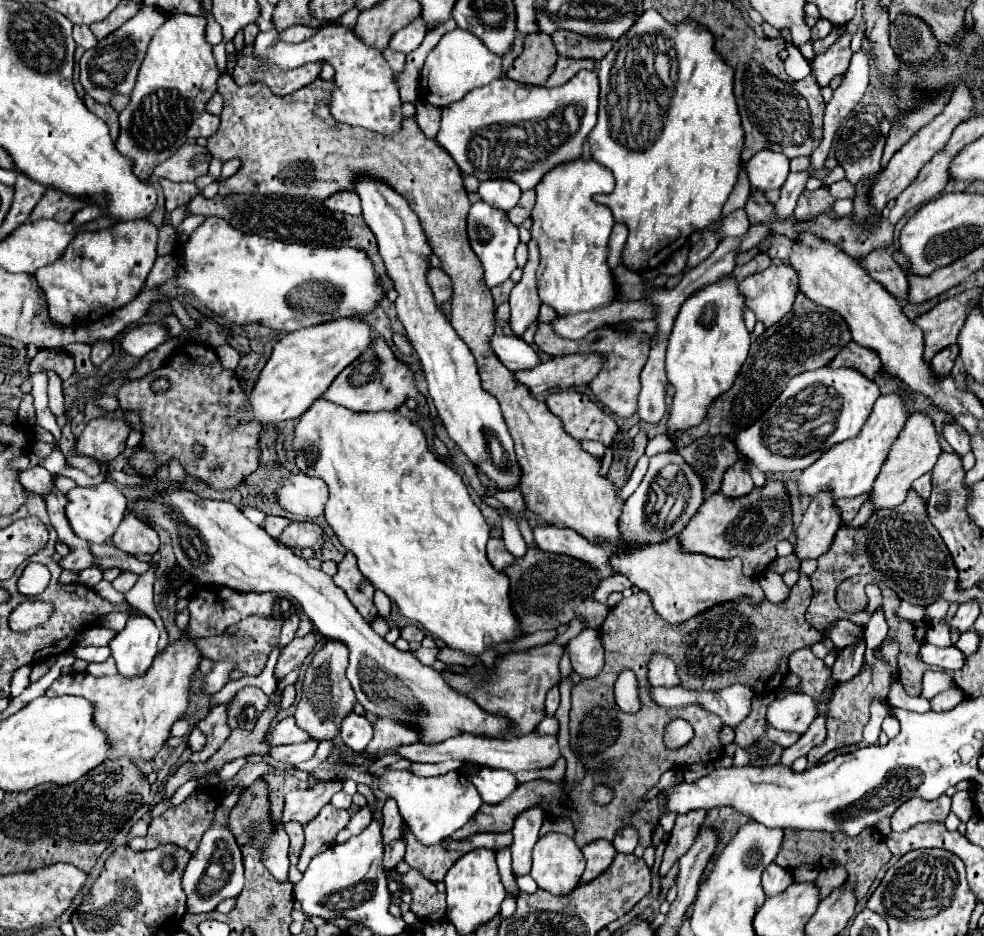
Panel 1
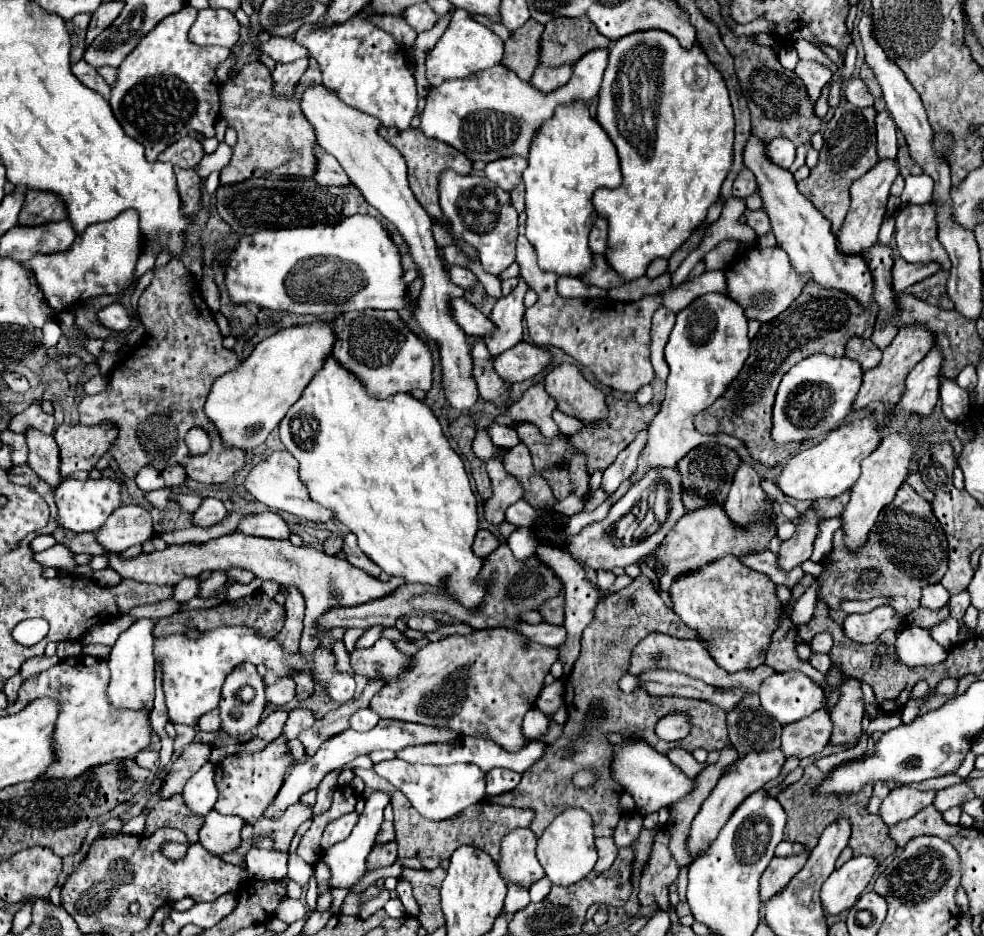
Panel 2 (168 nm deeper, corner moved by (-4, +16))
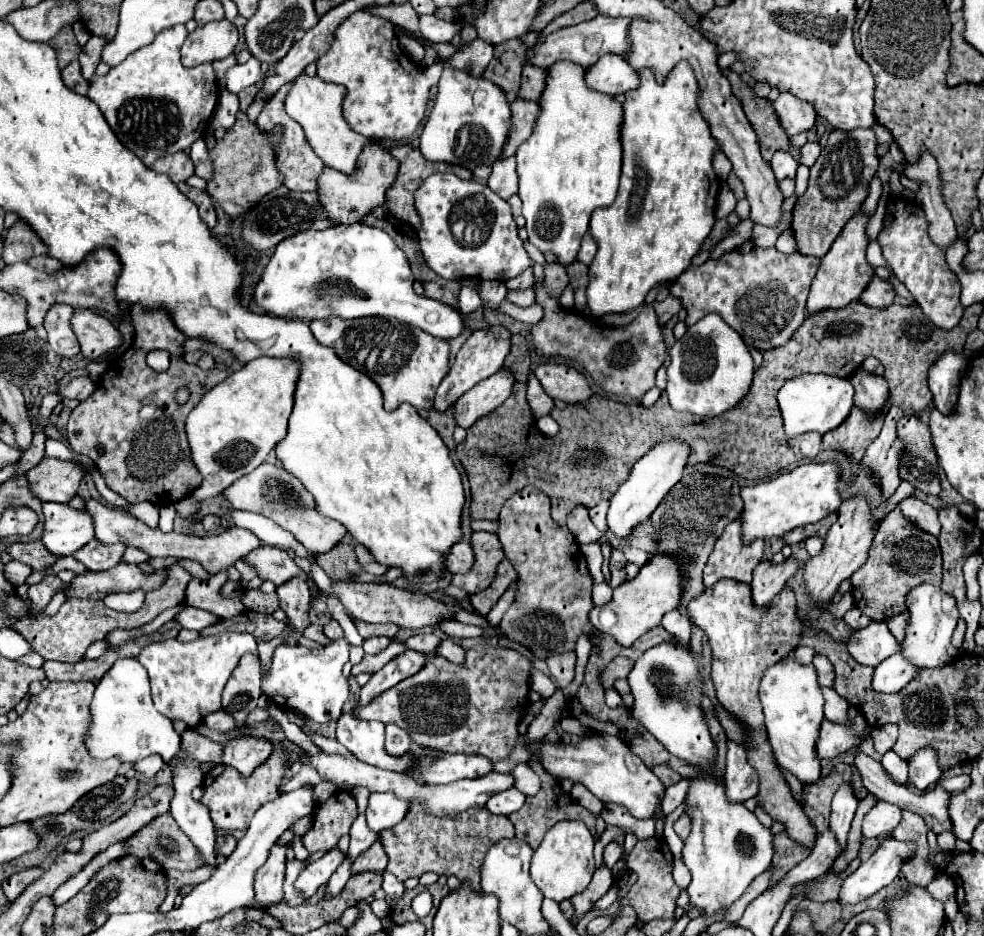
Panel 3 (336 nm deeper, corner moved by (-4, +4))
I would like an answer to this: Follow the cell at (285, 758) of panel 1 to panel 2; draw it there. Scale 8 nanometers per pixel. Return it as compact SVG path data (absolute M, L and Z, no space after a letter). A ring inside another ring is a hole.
M373 678L373 680L365 686L365 690L363 690L363 694L361 694L359 698L355 698L355 700L351 700L351 702L347 702L347 704L341 704L339 708L327 712L327 714L325 714L323 718L319 718L311 728L307 728L307 730L299 736L299 740L305 744L305 754L307 754L307 756L313 756L313 754L317 752L317 748L321 746L321 742L325 742L327 738L331 738L331 736L335 736L335 734L345 732L345 730L349 728L349 718L351 718L351 714L355 714L355 712L361 710L361 708L367 708L367 706L369 706L369 700L379 692L379 688L381 688L383 684L385 684L383 678Z

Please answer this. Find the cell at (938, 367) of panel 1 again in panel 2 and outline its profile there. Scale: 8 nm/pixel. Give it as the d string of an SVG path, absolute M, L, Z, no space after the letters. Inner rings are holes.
M933 348L905 378L905 392L901 400L895 404L893 414L909 412L919 418L927 418L933 414L933 408L939 400L939 368L941 368L941 352Z

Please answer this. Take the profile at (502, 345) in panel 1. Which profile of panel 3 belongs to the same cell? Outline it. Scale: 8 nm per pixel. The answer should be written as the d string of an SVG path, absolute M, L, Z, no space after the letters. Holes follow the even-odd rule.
M357 222L321 232L307 230L285 238L277 244L261 280L253 284L253 298L267 314L279 318L313 322L331 316L347 320L383 316L417 326L435 338L457 338L465 328L463 314L455 306L417 296L413 292L413 282L415 278L409 262L393 238L379 228Z

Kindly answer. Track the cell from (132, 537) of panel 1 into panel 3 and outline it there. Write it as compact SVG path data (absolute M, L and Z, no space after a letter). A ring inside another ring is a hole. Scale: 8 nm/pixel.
M91 540L89 544L85 544L85 548L77 550L73 558L83 562L89 570L99 572L117 566L123 560L123 554L125 544L101 544L99 540Z

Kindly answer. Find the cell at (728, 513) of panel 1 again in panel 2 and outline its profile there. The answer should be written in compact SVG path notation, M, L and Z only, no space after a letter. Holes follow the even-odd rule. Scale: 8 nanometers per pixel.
M701 508L695 512L687 512L675 528L665 536L661 546L655 550L655 574L657 574L657 590L667 592L671 584L691 572L701 570L703 566L717 562L729 554L741 556L745 552L755 552L757 548L767 548L769 540L775 536L773 522L769 524L769 532L765 536L749 536L749 532L741 532L729 524L729 516L725 516L723 508Z

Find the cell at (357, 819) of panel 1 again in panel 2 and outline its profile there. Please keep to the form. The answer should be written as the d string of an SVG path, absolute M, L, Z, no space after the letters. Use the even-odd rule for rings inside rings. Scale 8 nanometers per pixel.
M351 812L349 816L341 816L341 818L333 820L333 822L325 828L325 832L323 832L321 852L325 852L327 848L331 848L333 844L345 840L345 838L351 834L351 830L353 830L353 826L357 824L357 820L359 820L359 814L357 814L357 812Z

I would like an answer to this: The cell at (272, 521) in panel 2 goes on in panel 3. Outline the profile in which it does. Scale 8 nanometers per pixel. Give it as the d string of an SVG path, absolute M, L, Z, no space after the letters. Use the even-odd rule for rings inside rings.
M89 500L87 502L87 510L91 512L93 516L93 522L95 522L95 538L103 544L115 544L115 542L125 542L127 546L137 546L141 550L145 550L149 556L161 556L161 558L167 558L167 556L173 556L173 558L189 558L189 560L195 560L199 562L207 572L209 576L215 576L217 572L233 566L237 560L241 560L243 556L247 556L253 548L259 548L263 542L251 532L251 530L245 530L245 528L227 528L215 536L189 536L189 534L177 534L177 532L161 532L159 528L149 528L145 526L141 520L129 516L127 512L119 510L119 508L107 508L103 506L101 502L97 500Z

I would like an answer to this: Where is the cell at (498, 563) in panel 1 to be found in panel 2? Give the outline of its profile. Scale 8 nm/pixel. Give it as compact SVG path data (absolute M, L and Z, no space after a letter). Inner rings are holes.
M479 530L475 534L475 542L473 542L473 554L479 556L479 558L487 558L501 542L489 532L489 530Z

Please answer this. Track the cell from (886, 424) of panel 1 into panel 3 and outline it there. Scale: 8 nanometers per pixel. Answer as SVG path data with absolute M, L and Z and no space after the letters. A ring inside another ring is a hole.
M809 462L791 472L785 472L773 480L741 488L743 508L743 542L749 544L755 538L783 536L789 530L805 524L819 522L821 518L837 512L841 506L841 466L835 462Z

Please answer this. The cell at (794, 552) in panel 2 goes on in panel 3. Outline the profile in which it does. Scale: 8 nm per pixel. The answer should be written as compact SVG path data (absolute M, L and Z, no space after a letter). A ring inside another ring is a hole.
M787 558L781 564L771 560L763 560L753 572L753 600L757 606L767 606L775 594L789 582L789 578L801 568L801 562L795 558Z

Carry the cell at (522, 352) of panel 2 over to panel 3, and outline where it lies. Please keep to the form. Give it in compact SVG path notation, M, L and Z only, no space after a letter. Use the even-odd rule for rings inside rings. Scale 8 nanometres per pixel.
M501 368L497 374L475 384L455 402L457 424L469 428L469 424L473 424L477 418L493 412L511 396L513 384L513 372L509 372L507 368Z

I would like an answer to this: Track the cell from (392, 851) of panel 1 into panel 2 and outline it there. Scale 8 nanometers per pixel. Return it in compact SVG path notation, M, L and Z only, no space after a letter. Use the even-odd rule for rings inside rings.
M389 842L389 844L381 844L381 846L373 846L373 850L367 856L367 870L377 870L377 868L385 868L397 862L397 844Z

